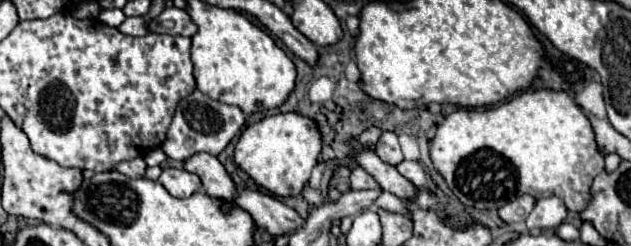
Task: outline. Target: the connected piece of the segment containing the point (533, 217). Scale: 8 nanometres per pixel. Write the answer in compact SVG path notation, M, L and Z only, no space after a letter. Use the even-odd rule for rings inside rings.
M555 196L541 198L537 200L533 212L527 218L527 228L539 228L539 230L557 228L559 224L563 224L565 216L567 216L567 208L561 198Z

